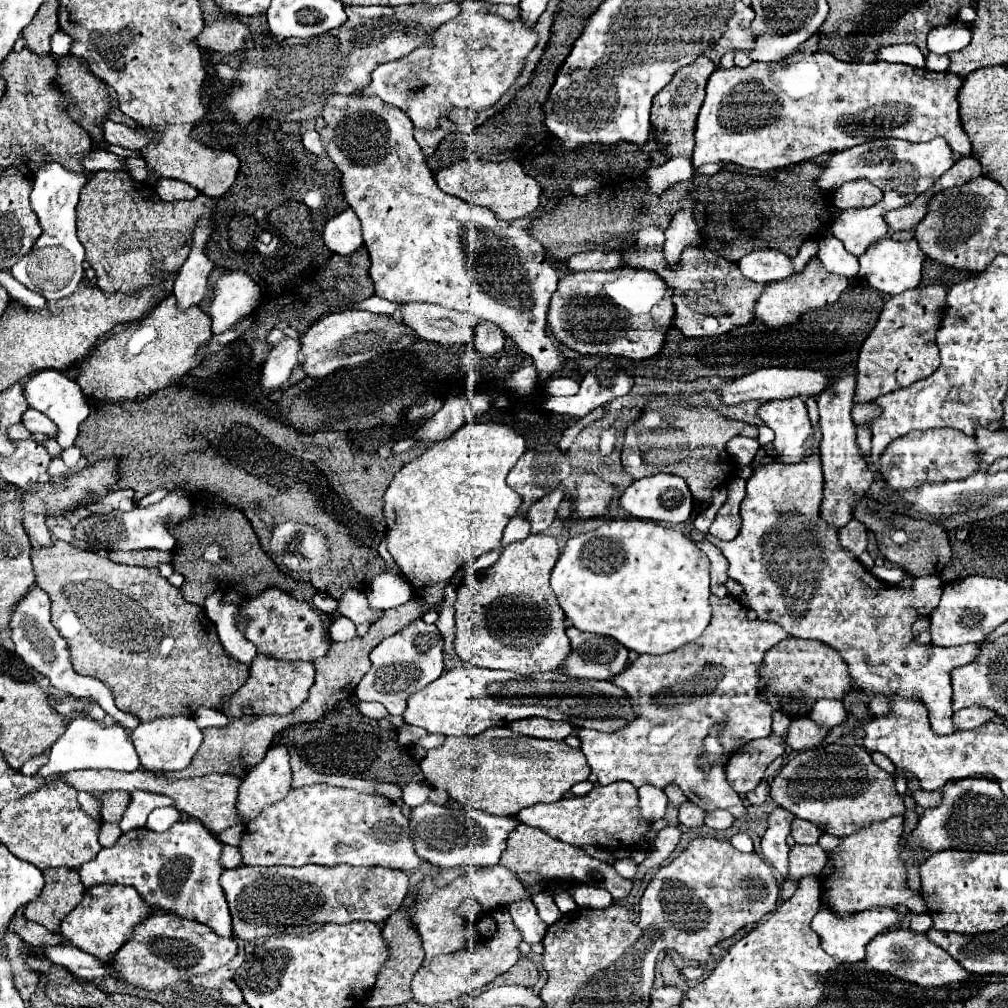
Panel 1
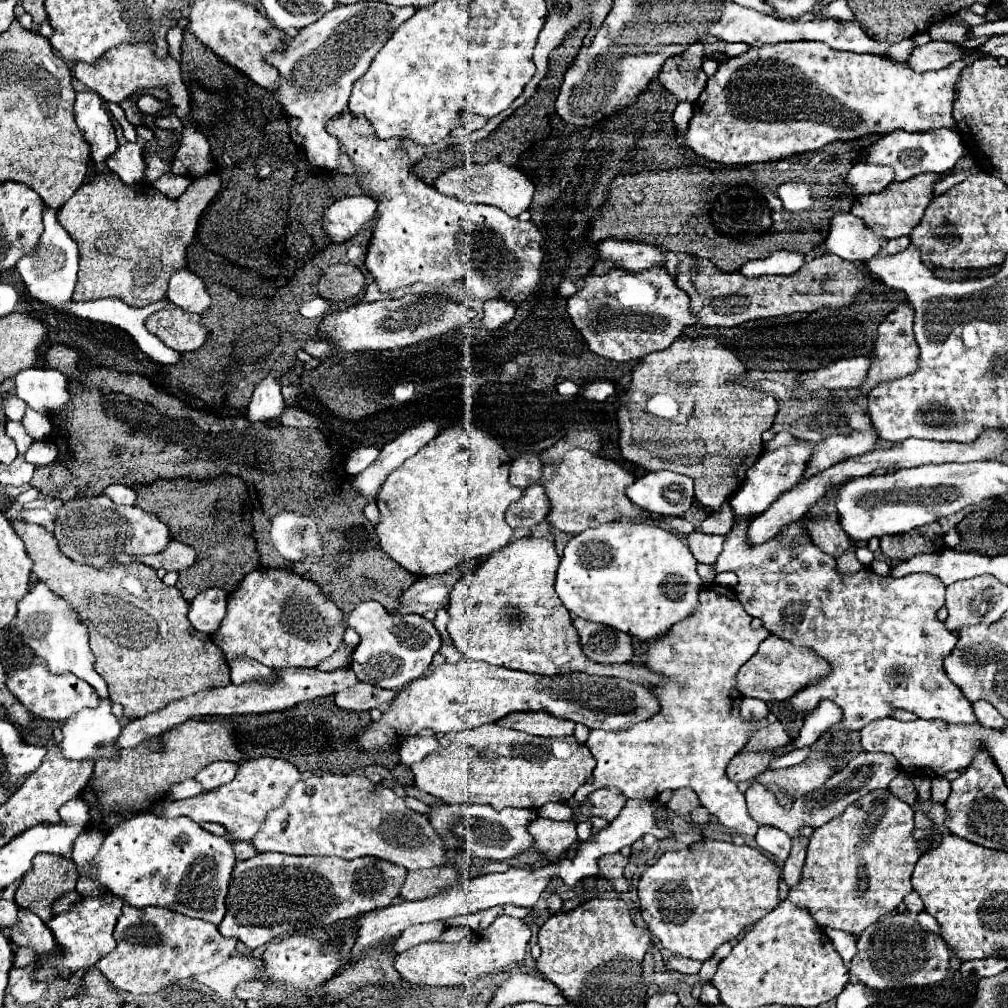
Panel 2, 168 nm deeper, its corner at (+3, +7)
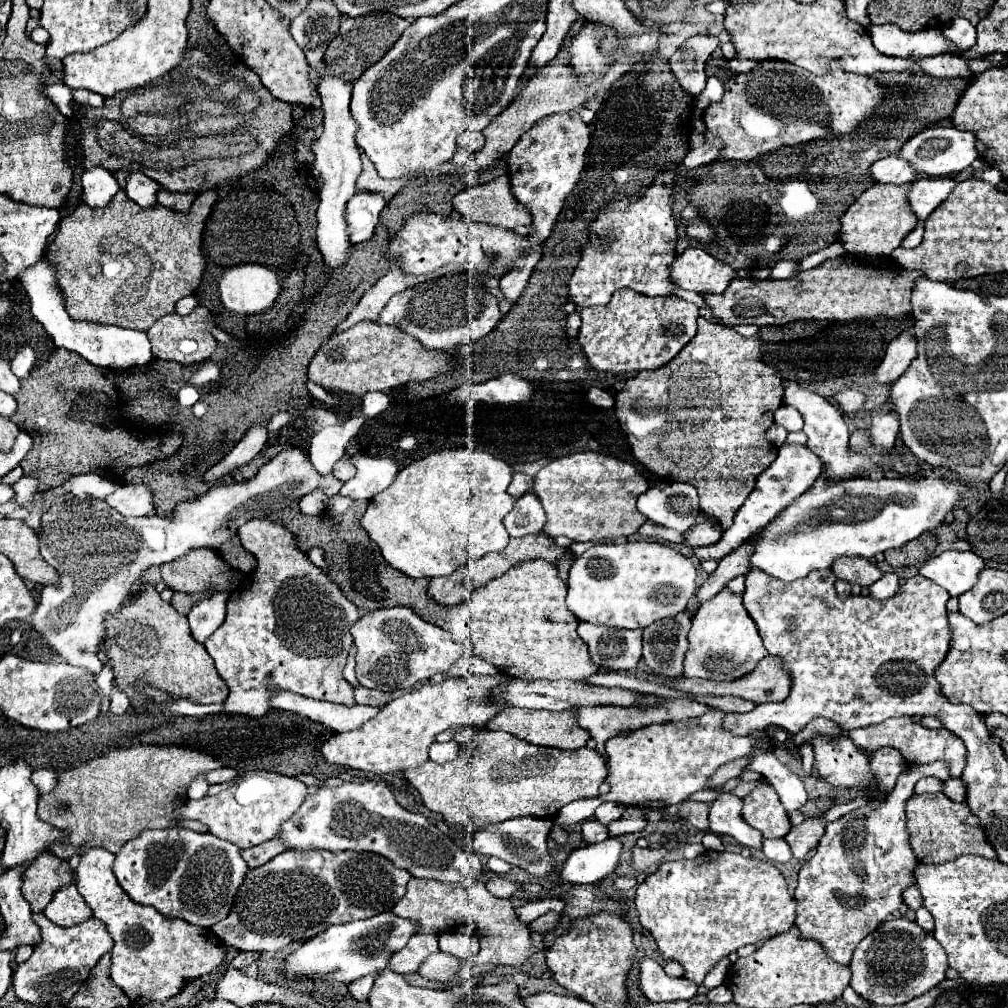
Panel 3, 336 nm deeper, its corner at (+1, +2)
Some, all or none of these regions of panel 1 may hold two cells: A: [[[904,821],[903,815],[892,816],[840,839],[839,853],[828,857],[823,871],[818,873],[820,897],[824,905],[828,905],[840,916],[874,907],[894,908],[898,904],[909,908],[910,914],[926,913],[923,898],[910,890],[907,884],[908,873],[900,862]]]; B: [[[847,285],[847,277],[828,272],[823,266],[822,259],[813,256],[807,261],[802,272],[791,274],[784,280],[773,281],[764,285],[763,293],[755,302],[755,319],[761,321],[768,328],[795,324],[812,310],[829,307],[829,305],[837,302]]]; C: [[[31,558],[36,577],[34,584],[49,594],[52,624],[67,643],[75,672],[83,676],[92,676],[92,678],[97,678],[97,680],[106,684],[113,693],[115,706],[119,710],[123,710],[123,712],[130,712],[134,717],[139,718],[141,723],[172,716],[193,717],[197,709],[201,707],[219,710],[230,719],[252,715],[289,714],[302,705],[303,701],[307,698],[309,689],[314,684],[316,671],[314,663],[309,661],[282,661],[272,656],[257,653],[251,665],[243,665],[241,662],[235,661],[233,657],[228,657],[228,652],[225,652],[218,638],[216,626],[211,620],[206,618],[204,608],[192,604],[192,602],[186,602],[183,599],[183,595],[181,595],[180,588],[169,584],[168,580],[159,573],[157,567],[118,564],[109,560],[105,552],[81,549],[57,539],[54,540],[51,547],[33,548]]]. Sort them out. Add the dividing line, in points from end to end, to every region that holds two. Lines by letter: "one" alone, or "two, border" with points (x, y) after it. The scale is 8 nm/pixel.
A: one
B: one
C: two, border (250, 665), (248, 678), (223, 703), (221, 710)

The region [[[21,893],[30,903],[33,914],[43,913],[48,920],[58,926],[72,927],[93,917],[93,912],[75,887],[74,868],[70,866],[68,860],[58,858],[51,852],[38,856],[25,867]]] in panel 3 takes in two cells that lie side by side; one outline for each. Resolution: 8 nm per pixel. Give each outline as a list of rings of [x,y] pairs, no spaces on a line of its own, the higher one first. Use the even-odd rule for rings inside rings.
[[[47,852],[25,867],[21,893],[30,903],[33,914],[41,914],[57,890],[73,883],[74,868],[70,862]]]
[[[75,883],[57,890],[52,901],[44,908],[43,914],[62,927],[72,927],[93,917],[93,912],[78,892]]]

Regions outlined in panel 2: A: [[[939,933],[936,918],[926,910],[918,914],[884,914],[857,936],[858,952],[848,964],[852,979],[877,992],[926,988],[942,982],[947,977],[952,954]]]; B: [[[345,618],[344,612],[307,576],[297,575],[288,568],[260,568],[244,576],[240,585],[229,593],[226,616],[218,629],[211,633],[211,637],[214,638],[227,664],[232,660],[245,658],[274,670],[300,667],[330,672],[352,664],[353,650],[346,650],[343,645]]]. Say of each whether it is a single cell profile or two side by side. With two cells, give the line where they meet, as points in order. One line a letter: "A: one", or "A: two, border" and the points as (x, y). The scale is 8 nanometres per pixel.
A: two, border (917, 914), (917, 922), (924, 929), (938, 934)
B: two, border (342, 644), (328, 656), (314, 667)

